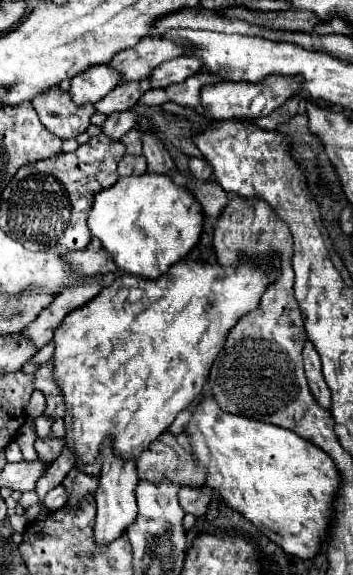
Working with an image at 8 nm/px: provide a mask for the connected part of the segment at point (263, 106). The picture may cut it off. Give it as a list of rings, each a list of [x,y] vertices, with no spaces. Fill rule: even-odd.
[[[271,75],[255,85],[243,81],[241,83],[223,81],[217,85],[205,85],[201,89],[201,103],[211,119],[235,119],[235,117],[255,119],[255,117],[265,117],[277,107],[281,107],[289,97],[293,97],[299,91],[299,85],[301,85],[299,77],[279,77],[279,75]]]

